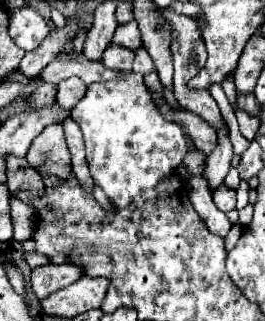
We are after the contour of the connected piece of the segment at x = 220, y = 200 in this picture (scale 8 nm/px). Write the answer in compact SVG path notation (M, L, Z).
M221 185L221 187L213 193L213 201L215 201L215 205L217 205L221 211L229 213L229 211L235 209L235 191L229 189L227 185Z

